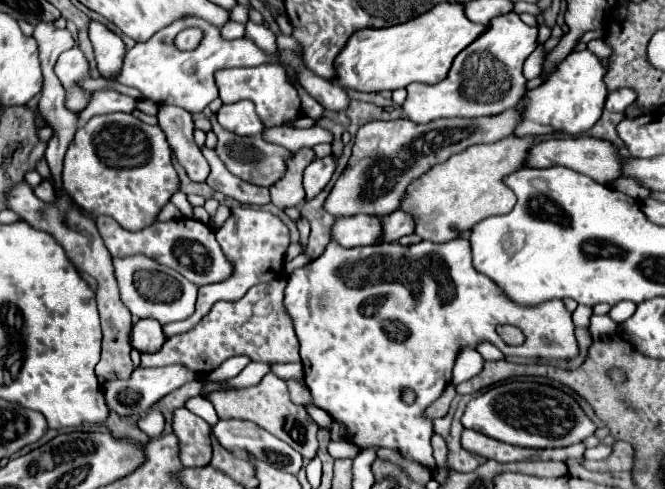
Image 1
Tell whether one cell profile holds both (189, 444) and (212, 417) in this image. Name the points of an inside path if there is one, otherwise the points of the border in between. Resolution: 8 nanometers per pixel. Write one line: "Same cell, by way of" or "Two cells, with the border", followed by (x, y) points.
Two cells, with the border (185, 407), (188, 408), (190, 412), (193, 412), (193, 415), (198, 415), (200, 418), (203, 418), (207, 423)

